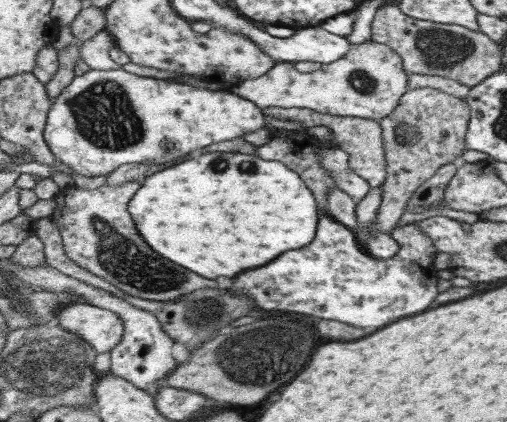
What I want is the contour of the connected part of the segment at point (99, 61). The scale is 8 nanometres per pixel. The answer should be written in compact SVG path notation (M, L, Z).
M102 29L94 33L89 39L78 44L79 58L82 59L90 69L107 71L120 69L120 65L108 57L108 50L114 47L114 39L110 31Z

